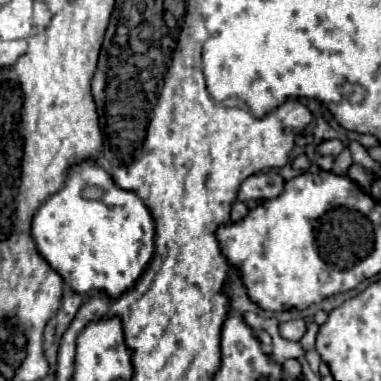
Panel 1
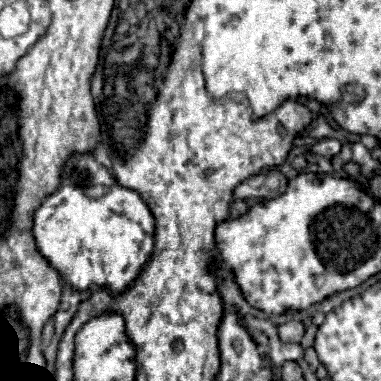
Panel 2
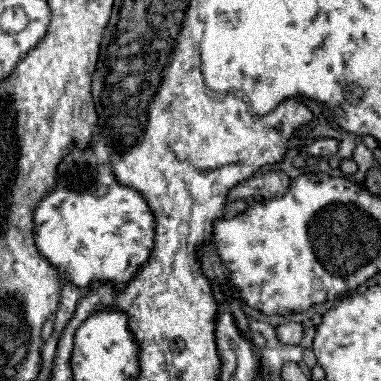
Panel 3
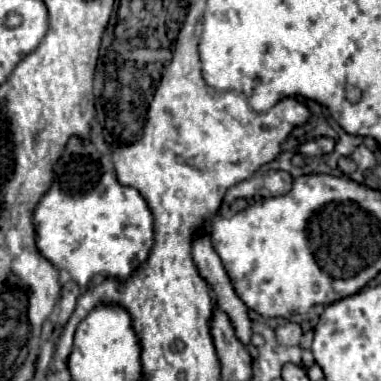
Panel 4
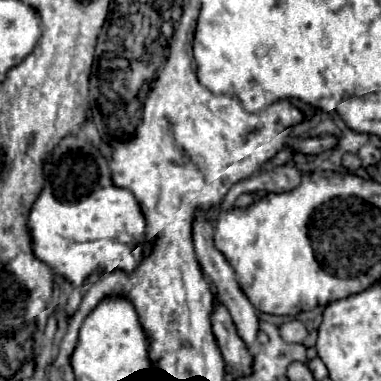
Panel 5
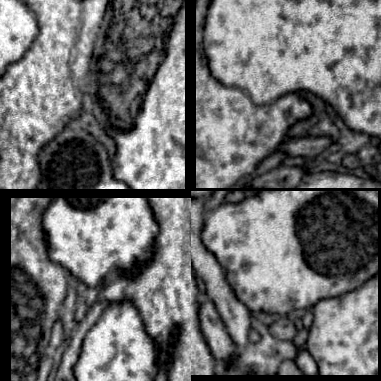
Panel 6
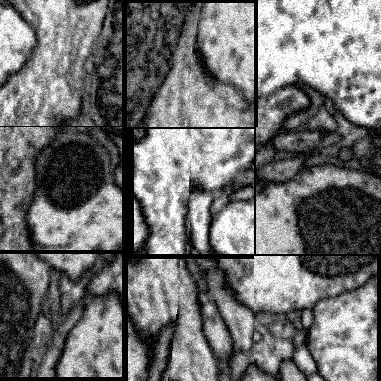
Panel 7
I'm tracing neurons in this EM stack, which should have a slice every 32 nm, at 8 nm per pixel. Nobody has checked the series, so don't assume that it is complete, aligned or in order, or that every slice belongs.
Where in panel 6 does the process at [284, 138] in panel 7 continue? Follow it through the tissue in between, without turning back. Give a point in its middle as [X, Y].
[306, 147]

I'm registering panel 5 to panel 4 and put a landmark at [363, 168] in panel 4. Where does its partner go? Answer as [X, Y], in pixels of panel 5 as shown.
[368, 165]

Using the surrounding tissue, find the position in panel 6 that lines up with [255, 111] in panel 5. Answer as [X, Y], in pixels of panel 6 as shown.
[265, 105]

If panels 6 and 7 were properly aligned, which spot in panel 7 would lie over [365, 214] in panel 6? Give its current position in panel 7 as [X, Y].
[371, 210]

